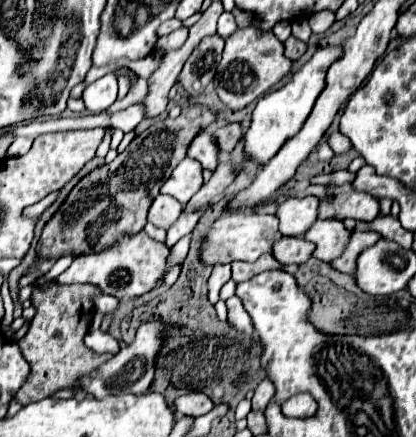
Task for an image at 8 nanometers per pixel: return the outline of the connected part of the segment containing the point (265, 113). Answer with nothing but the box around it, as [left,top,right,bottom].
[244,47,342,165]

